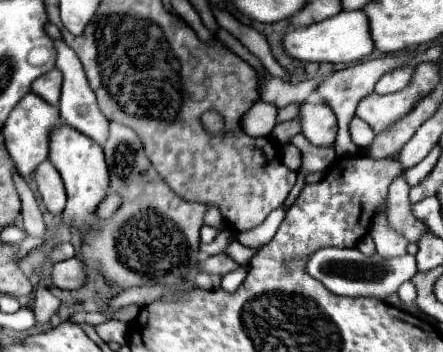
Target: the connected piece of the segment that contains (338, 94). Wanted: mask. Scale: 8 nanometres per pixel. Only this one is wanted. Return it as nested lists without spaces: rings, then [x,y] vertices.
[[[410,51],[406,55],[386,55],[386,57],[378,57],[378,59],[370,59],[370,61],[364,61],[364,63],[358,63],[358,65],[352,65],[348,69],[342,69],[342,71],[336,71],[332,75],[328,75],[326,79],[322,79],[316,87],[316,95],[328,103],[332,107],[332,111],[336,113],[338,117],[338,131],[336,135],[336,143],[334,143],[334,149],[336,149],[336,155],[338,157],[348,157],[348,155],[356,155],[358,153],[358,147],[354,145],[348,133],[348,125],[350,125],[350,119],[354,117],[354,111],[356,111],[356,105],[360,103],[360,99],[364,99],[368,93],[374,91],[374,85],[376,81],[386,75],[388,71],[396,69],[396,67],[402,67],[406,65],[410,59],[414,59],[418,53],[416,51]]]

